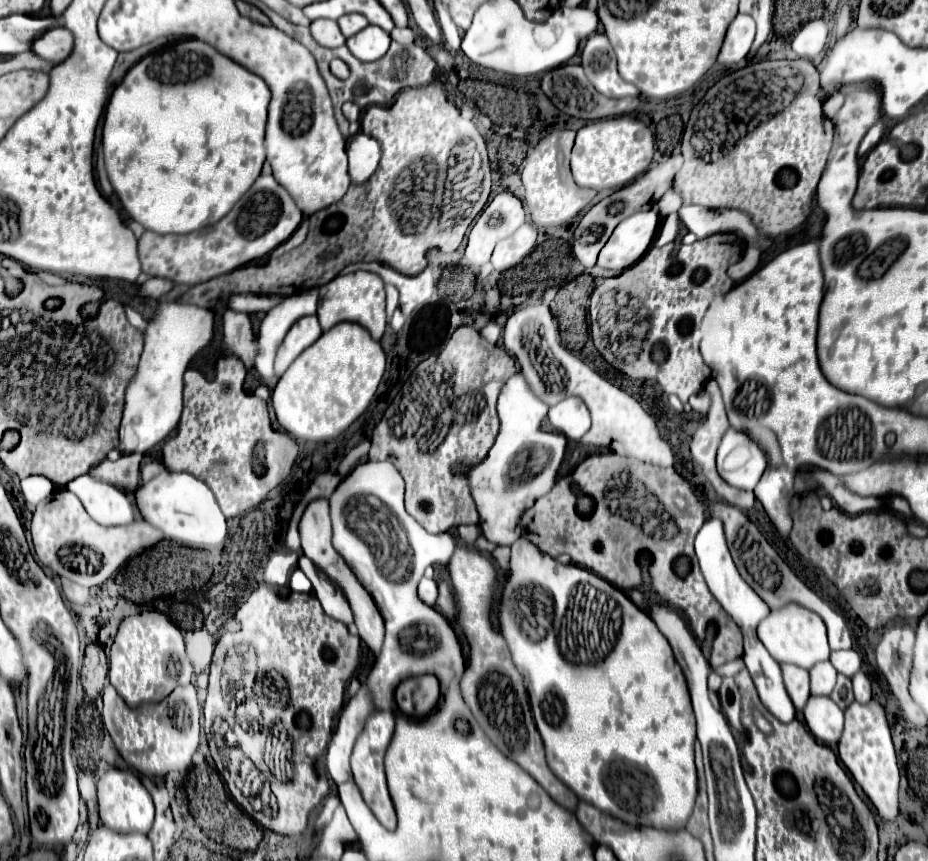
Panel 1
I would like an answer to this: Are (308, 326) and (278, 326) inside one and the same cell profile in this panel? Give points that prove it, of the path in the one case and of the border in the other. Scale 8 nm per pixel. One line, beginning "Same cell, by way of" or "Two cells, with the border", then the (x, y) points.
Two cells, with the border (276, 378), (274, 370), (276, 354), (286, 334), (300, 318), (316, 315)

